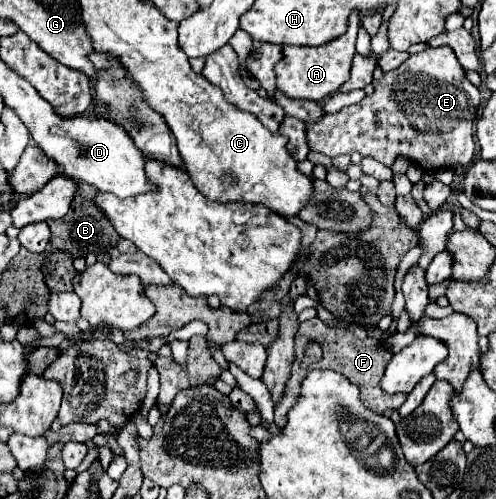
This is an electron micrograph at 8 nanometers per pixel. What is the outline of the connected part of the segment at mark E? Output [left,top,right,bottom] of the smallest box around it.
[306,47,480,173]

